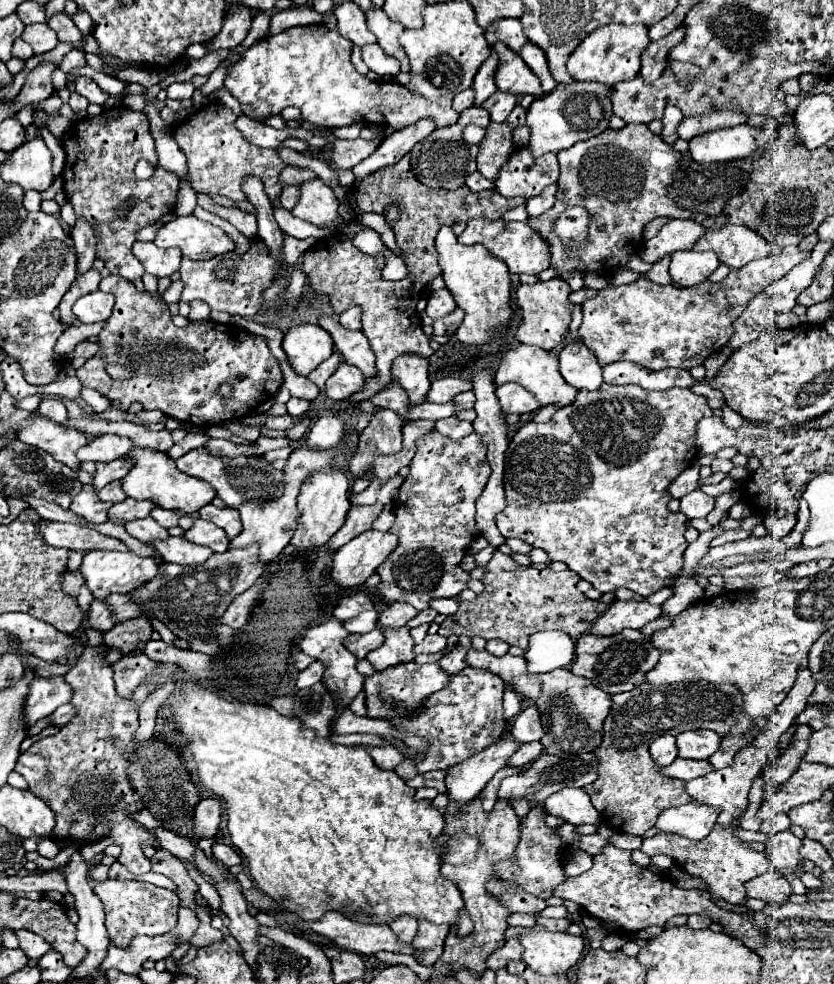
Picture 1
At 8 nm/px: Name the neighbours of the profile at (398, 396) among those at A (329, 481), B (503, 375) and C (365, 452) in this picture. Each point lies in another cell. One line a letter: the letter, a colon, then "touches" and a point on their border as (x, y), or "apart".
A: apart
B: apart
C: touches (393, 411)

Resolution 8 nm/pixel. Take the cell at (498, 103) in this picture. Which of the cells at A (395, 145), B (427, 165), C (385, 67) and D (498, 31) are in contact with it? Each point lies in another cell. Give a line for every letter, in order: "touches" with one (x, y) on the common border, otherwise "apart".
A: apart
B: touches (486, 110)
C: apart
D: apart

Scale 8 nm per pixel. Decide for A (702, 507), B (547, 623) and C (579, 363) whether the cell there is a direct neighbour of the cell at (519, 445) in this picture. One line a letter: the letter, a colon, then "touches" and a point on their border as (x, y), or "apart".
A: touches (684, 514)
B: touches (575, 573)
C: touches (590, 390)

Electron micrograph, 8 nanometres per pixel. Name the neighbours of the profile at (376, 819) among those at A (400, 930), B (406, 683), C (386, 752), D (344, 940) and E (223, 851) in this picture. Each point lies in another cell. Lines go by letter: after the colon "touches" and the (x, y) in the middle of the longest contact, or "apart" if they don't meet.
A: touches (403, 915)
B: apart
C: touches (375, 762)
D: touches (327, 912)
E: touches (237, 851)

